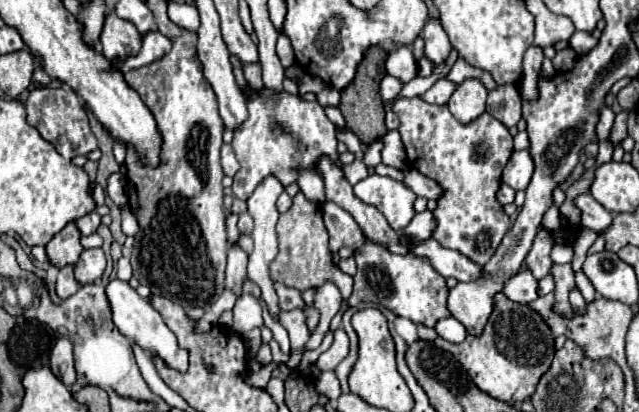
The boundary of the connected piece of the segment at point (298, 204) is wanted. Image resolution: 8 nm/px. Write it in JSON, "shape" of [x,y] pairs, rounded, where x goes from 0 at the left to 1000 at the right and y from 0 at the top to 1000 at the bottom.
{"shape":[[[468,466],[459,481],[459,500],[446,519],[437,524],[433,583],[437,583],[437,617],[421,650],[427,680],[443,684],[471,709],[480,699],[499,699],[505,684],[521,680],[531,694],[537,728],[543,728],[549,718],[552,675],[546,665],[537,665],[527,646],[518,646],[515,592],[512,592],[515,573],[512,573],[512,553],[505,544],[505,515],[502,515],[499,490],[487,490],[484,481],[477,481],[474,466]]]}

